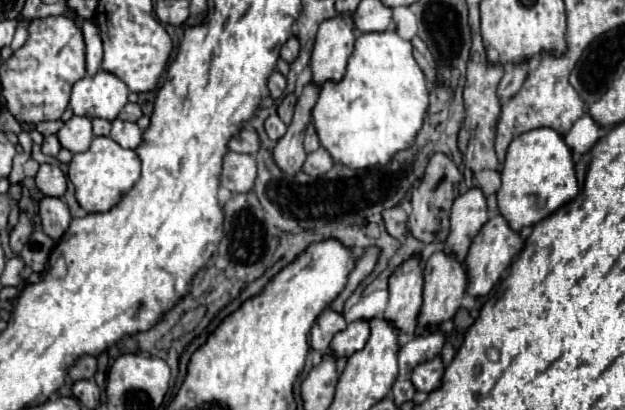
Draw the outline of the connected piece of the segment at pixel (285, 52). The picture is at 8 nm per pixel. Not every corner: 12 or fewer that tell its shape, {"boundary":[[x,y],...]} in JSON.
{"boundary":[[290,37],[280,51],[284,61],[292,63],[300,49],[298,39]]}

